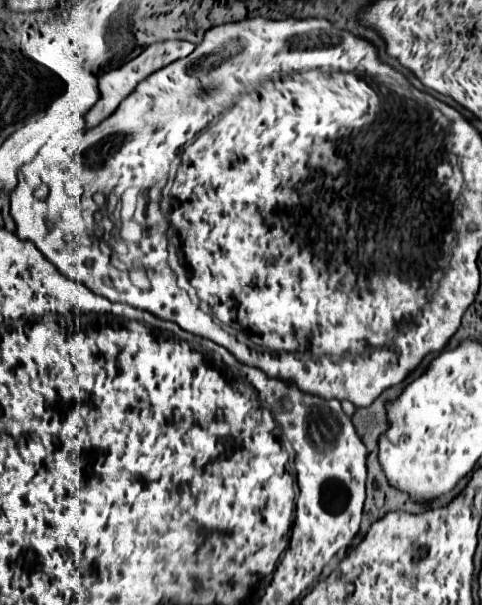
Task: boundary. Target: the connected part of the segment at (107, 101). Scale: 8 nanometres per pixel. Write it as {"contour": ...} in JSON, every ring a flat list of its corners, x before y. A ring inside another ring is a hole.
{"contour":[[158,41,158,43,150,45,150,47,146,47,136,59,128,61,126,65,122,65,122,67,118,67,118,69,114,69,114,71,108,71,108,73,104,73,104,75,100,75,100,79,98,79,100,99,98,99,98,103,96,103,96,105,88,111,88,115,86,115,88,127,96,127,100,121,104,121,106,117,110,117,110,115,118,109,120,101,124,101,124,99,134,91,134,87,136,87,142,79,146,79,150,73,154,73,154,71,158,71,158,69,170,65,170,63,176,61,176,59,182,59,182,57,190,55,192,51,194,51,194,43,190,43,190,41]]}

